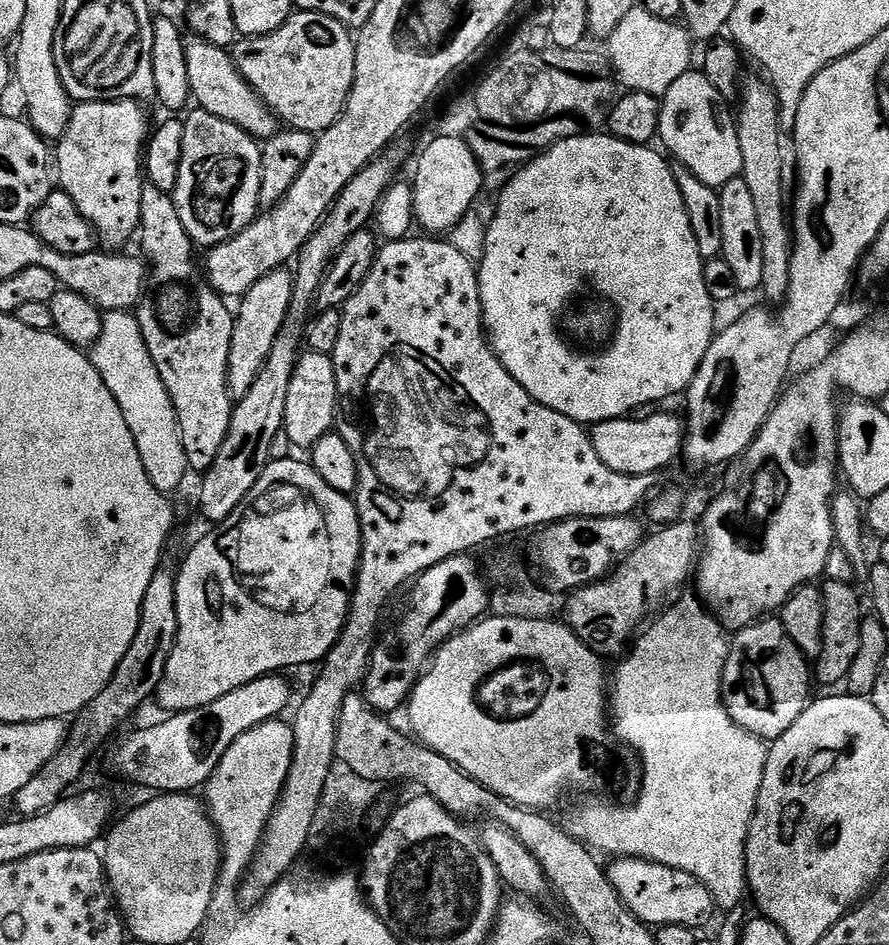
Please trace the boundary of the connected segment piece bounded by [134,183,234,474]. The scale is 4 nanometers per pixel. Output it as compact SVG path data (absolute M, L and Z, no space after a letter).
M145 183L142 190L139 240L144 247L143 259L150 271L146 276L146 291L136 305L134 314L142 326L146 350L150 350L150 358L154 358L154 366L158 366L158 375L178 414L182 450L186 450L188 467L193 472L203 474L210 470L230 430L234 401L228 392L228 363L230 338L234 334L234 312L231 307L228 309L224 305L227 304L225 297L212 289L201 265L200 268L196 265L197 249L190 234L186 234L186 226L182 226L182 218L178 218L175 199L150 183Z

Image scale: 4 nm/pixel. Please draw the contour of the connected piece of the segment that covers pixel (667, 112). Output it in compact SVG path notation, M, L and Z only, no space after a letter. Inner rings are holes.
M700 70L682 74L660 100L659 143L664 143L667 155L675 163L685 164L698 182L706 182L706 186L717 190L726 182L737 179L743 170L737 117L733 109L724 104L727 104L725 97L710 86Z

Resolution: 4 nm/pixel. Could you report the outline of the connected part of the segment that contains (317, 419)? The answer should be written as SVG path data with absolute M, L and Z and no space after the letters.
M305 351L299 357L293 378L290 380L283 430L289 435L293 449L311 450L318 438L333 431L337 420L338 397L332 357L326 353Z

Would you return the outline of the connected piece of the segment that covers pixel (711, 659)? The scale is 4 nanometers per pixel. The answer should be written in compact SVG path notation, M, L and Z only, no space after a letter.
M681 595L667 610L661 611L656 621L645 627L639 633L638 639L631 645L630 651L619 661L616 673L610 676L610 720L614 725L614 731L623 743L627 744L637 756L642 765L642 783L635 797L636 804L603 804L603 799L588 798L585 804L580 804L566 819L568 833L588 845L597 853L605 852L608 858L633 856L639 860L649 860L662 866L670 866L674 870L682 870L686 874L694 874L706 878L710 894L716 899L716 907L720 910L739 908L746 900L749 891L748 875L746 874L746 842L748 841L748 827L752 821L752 815L756 812L758 794L762 790L762 774L766 774L766 758L769 745L760 737L750 734L750 730L739 728L730 718L730 714L724 705L724 698L720 683L724 677L724 667L730 647L726 629L720 625L720 621L708 611L707 607L695 595Z

